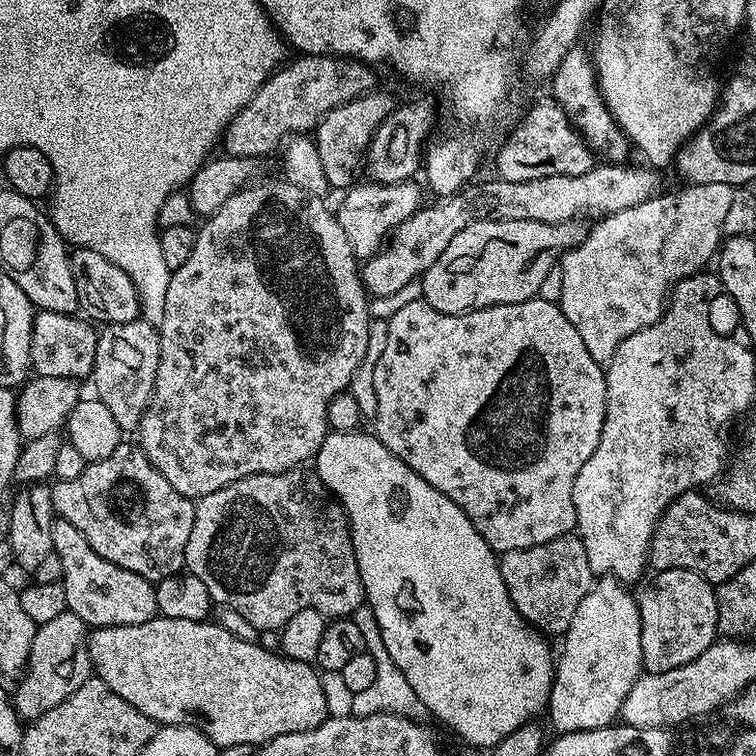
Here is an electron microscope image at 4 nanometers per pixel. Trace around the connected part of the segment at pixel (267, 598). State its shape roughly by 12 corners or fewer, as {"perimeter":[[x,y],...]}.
{"perimeter":[[308,470],[195,501],[184,568],[275,633],[365,603],[344,509]]}

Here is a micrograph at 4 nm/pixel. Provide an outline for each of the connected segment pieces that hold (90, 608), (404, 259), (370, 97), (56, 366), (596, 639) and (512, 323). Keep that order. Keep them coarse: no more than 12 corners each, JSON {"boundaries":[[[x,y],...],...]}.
{"boundaries":[[[56,518],[68,611],[93,629],[153,620],[156,584]],[[655,167],[469,182],[363,261],[369,297],[424,271],[474,222],[566,222],[661,195]],[[380,91],[332,108],[315,128],[329,189],[357,179],[394,100]],[[37,311],[37,376],[91,377],[97,329],[79,315]],[[613,576],[564,631],[546,717],[606,728],[642,675],[640,606]],[[559,303],[389,316],[374,434],[497,554],[606,412]]]}

